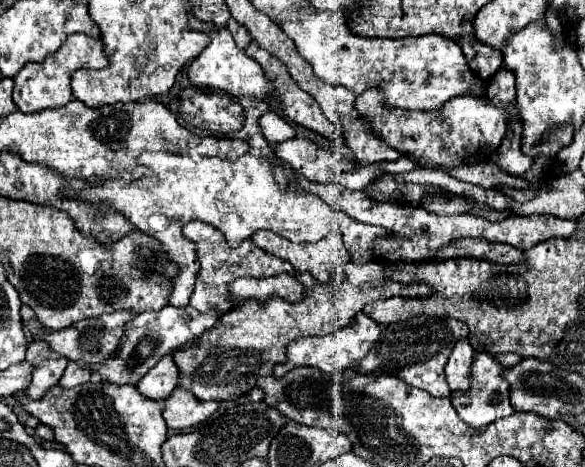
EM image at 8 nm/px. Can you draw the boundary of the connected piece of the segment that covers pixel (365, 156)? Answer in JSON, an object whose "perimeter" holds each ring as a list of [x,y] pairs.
{"perimeter":[[[360,117],[352,121],[342,121],[342,133],[358,165],[372,165],[378,161],[394,161],[402,157],[400,151],[394,151],[392,147],[382,143],[376,135],[366,131]]]}

